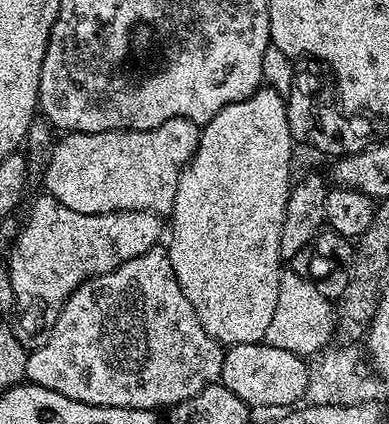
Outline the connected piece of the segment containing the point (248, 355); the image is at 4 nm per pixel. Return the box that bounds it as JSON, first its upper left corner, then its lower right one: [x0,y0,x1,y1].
[219,342,311,408]

